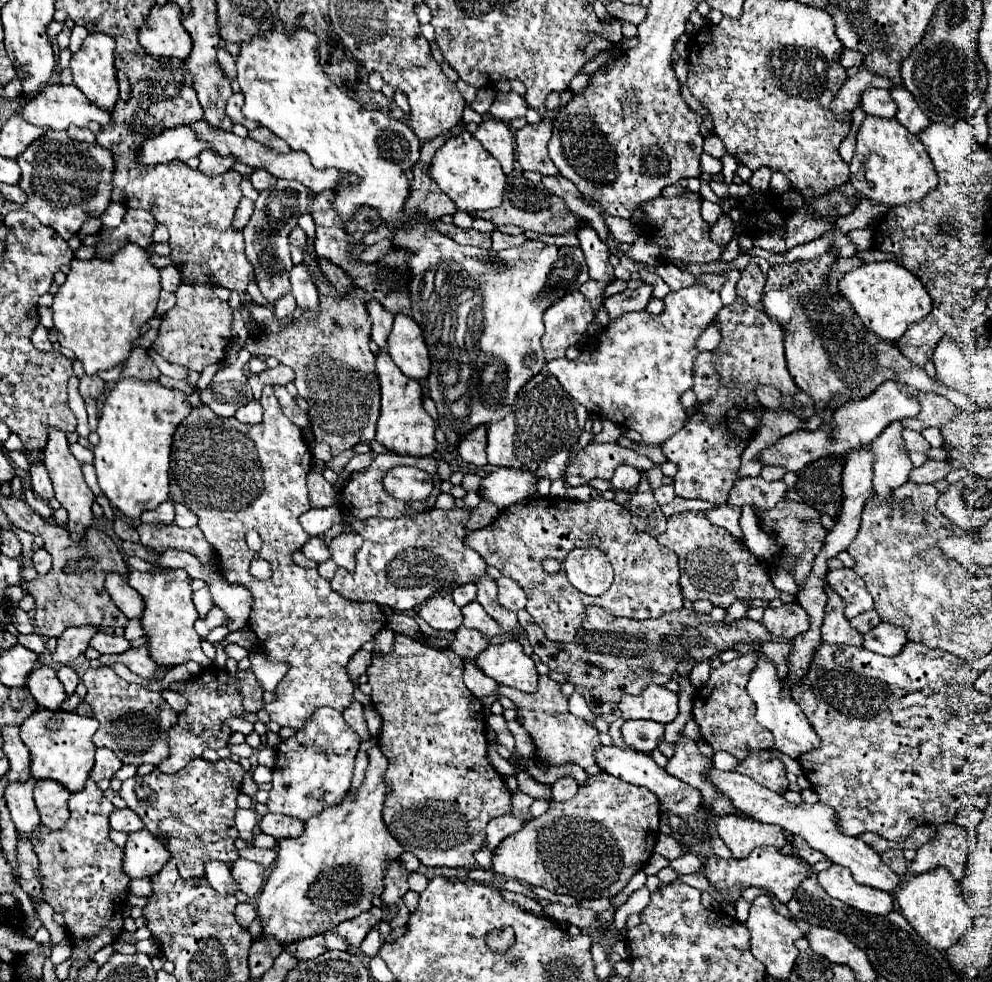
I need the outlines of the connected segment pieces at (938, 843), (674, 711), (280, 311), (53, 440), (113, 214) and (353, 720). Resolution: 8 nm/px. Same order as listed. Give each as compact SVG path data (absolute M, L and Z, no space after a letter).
M945 822L945 824L939 824L935 836L917 850L917 856L911 862L911 868L917 874L921 874L937 866L945 866L955 880L961 880L965 874L965 862L967 862L969 850L973 850L971 834L957 824Z
M647 686L645 692L637 696L625 696L621 698L619 704L623 718L625 720L635 720L635 718L645 718L645 720L655 720L661 724L669 724L677 718L679 708L677 708L677 694L667 690L665 686Z
M287 292L287 294L283 294L283 296L275 302L273 314L275 314L277 318L285 318L285 316L291 316L291 314L295 312L295 308L297 308L297 304L293 302L291 292Z
M49 428L49 440L47 440L47 446L43 450L43 462L47 466L47 472L49 472L49 478L53 482L53 488L55 488L55 498L61 502L61 506L69 512L69 522L67 522L67 528L69 532L73 534L73 540L77 540L81 536L81 532L85 528L91 526L93 522L93 514L91 514L91 504L95 502L95 494L89 490L89 486L85 484L83 480L83 472L81 472L81 462L69 452L69 442L67 442L67 436L63 430L57 430L57 428Z
M111 202L109 204L109 208L105 210L105 214L101 214L101 222L105 224L105 226L119 226L121 224L121 220L125 218L123 214L127 212L127 208L123 206L123 204L119 204L119 202Z
M353 700L351 706L343 712L343 718L361 736L361 740L367 740L369 738L367 724L365 724L365 718L363 718L363 706L357 700Z

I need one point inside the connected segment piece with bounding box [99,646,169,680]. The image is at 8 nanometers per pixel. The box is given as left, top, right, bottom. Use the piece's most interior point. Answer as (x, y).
(138, 660)

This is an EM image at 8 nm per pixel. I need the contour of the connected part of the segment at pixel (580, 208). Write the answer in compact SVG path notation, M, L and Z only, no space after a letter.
M561 174L543 176L543 184L545 184L545 188L547 188L551 194L557 194L557 196L565 198L567 208L569 208L571 212L575 212L577 216L583 216L585 220L589 220L589 222L593 224L595 232L599 234L599 238L601 238L603 242L607 242L609 247L619 248L626 253L629 251L631 245L626 243L621 244L611 239L609 232L607 232L607 226L605 226L605 222L603 222L603 218L597 214L595 208L591 208L591 206L587 206L587 204L583 204L583 202L579 200L581 194L579 194L577 188L573 186L573 182L569 182L569 178L563 178Z

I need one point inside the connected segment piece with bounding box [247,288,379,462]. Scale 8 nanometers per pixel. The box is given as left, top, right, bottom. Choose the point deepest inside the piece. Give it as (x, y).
(334, 369)

